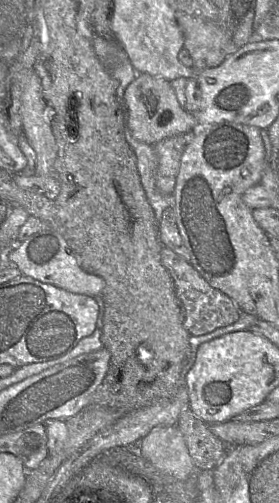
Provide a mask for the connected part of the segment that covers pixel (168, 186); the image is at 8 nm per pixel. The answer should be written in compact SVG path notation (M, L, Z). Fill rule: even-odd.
M176 135L156 143L153 147L158 157L156 187L166 195L174 192L181 157L188 144L186 135Z

